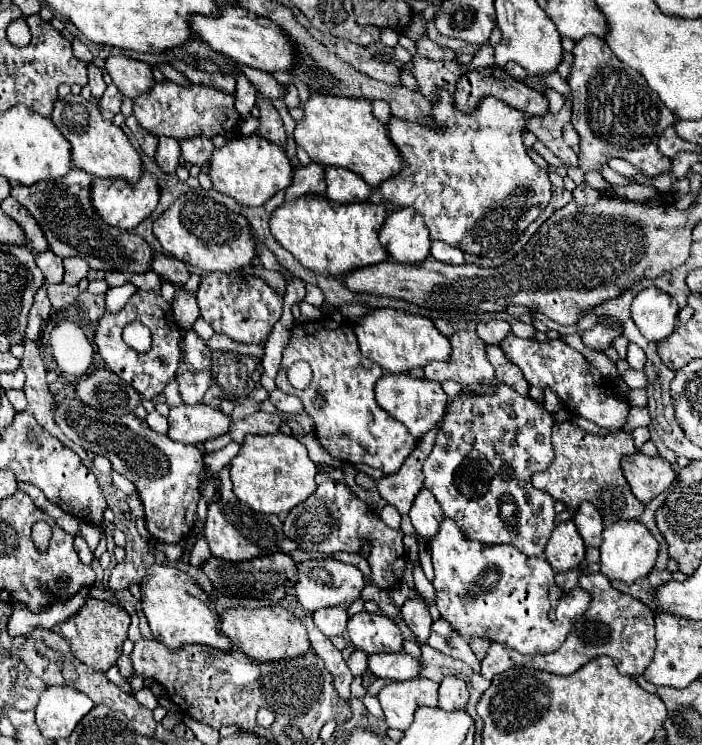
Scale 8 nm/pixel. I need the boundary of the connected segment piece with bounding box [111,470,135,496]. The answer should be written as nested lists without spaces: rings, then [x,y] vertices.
[[[114,470],[111,472],[111,478],[115,487],[127,496],[131,495],[131,493],[135,491],[135,486],[127,478]]]

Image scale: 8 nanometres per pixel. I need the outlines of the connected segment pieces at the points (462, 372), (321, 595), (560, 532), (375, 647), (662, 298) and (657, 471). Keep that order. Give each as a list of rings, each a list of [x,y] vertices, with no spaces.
[[[475,331],[455,333],[451,339],[451,361],[429,363],[423,371],[429,381],[457,381],[463,389],[471,385],[485,385],[495,379],[495,369],[485,357],[485,343]]]
[[[313,559],[313,561],[303,561],[299,563],[299,579],[295,585],[295,597],[297,601],[307,609],[307,611],[317,611],[323,607],[335,607],[343,603],[353,603],[361,597],[363,587],[367,585],[363,573],[355,565],[339,563],[333,559]]]
[[[573,521],[559,523],[545,547],[545,557],[555,571],[577,567],[585,559],[585,543]]]
[[[361,611],[353,615],[349,619],[349,641],[367,655],[403,651],[403,637],[399,627],[383,613]]]
[[[657,287],[641,289],[631,303],[631,317],[641,335],[649,341],[661,341],[669,337],[677,325],[677,313],[677,301]]]
[[[643,453],[629,455],[621,461],[623,475],[633,495],[647,505],[651,499],[669,489],[675,479],[675,471],[663,457],[647,457]]]

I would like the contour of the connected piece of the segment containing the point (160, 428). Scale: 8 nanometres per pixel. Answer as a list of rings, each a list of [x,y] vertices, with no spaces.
[[[157,411],[147,413],[145,421],[147,421],[147,425],[149,425],[153,431],[157,431],[157,433],[167,433],[167,419],[161,417]]]

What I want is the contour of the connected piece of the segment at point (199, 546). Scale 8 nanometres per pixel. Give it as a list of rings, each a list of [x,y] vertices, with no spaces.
[[[198,539],[191,552],[190,564],[201,569],[204,562],[212,556],[206,539]]]

